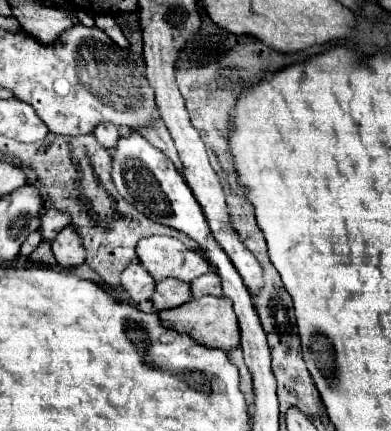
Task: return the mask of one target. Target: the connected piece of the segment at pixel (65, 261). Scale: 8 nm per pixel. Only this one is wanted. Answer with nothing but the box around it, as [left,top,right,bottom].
[52,225,86,269]

